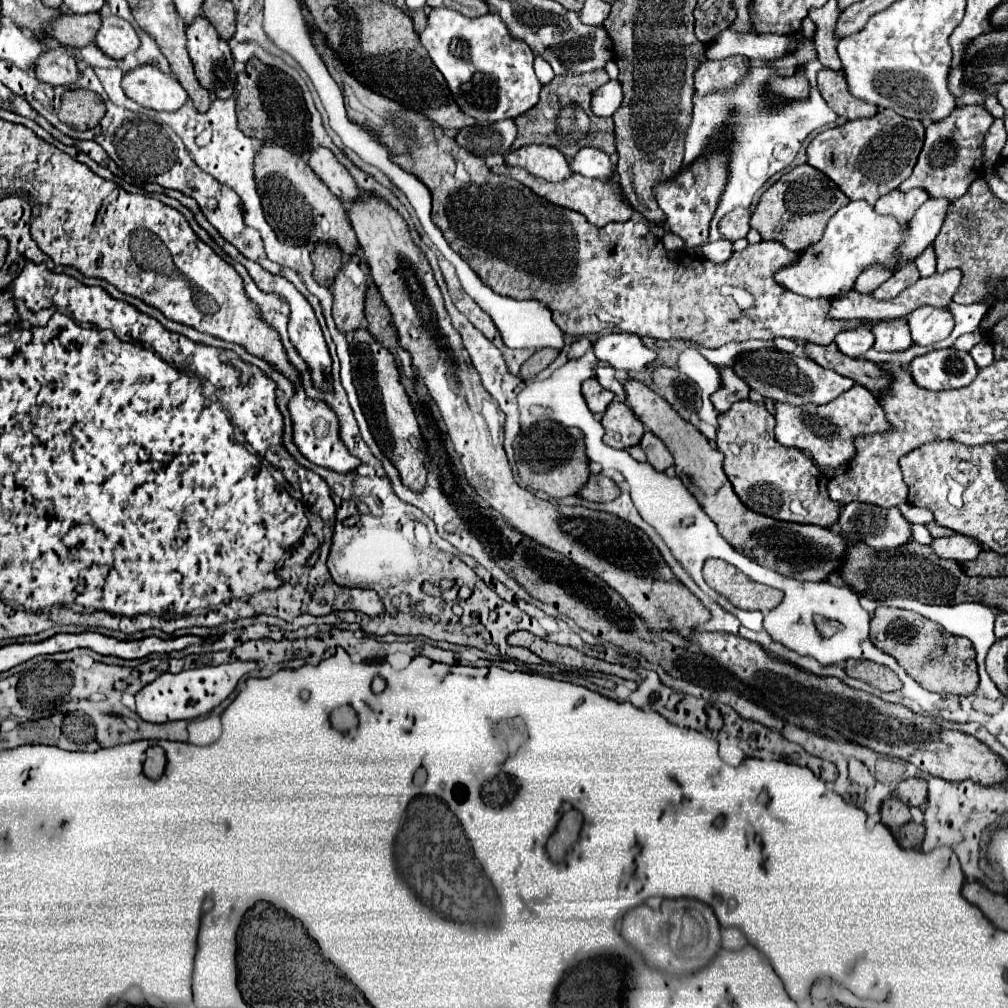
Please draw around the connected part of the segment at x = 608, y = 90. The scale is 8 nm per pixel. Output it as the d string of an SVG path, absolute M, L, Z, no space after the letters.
M610 80L606 85L594 91L592 111L600 117L610 117L618 109L623 100L622 87L618 80Z

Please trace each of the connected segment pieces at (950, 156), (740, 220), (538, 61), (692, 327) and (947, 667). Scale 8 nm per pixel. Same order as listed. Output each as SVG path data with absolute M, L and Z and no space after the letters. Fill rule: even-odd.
M964 105L956 107L946 119L938 123L930 123L926 127L926 141L918 163L912 175L900 183L900 191L908 191L912 187L924 189L930 197L942 199L958 199L962 197L970 183L982 175L982 141L986 131L992 125L992 115L978 105Z
M734 209L732 213L726 213L722 217L722 221L718 223L718 229L722 233L724 239L728 241L736 241L740 237L746 237L746 233L750 231L750 211L748 209Z
M534 57L534 71L536 71L536 75L538 75L538 79L542 81L542 85L548 85L552 79L554 79L554 71L552 71L552 67L548 65L548 61L544 61L542 57Z
M310 25L310 33L320 57L328 61L328 65L334 67L340 77L348 119L368 129L390 151L390 157L396 165L418 177L428 187L428 191L432 193L432 221L438 225L448 245L478 273L478 277L492 291L512 299L538 299L546 303L546 307L552 311L554 323L566 335L584 337L600 333L602 329L620 329L638 337L650 335L654 339L664 341L690 339L700 343L702 347L716 349L728 341L774 337L790 337L796 341L828 345L834 341L836 333L866 325L864 321L828 319L826 313L830 309L830 299L800 297L776 285L774 271L796 259L796 253L788 251L778 241L760 241L756 245L748 245L740 253L734 253L732 259L726 263L712 263L706 257L694 257L694 253L688 251L666 251L662 239L652 237L652 233L648 233L648 223L642 219L630 219L626 223L608 223L602 229L590 225L584 215L552 205L520 181L492 173L486 167L484 157L476 157L464 147L456 145L456 141L446 137L440 125L428 121L428 117L410 111L400 103L360 85L344 69L344 65L340 65L340 59L336 57L336 53L332 53L332 49L328 49L324 39L318 37L320 29L316 25ZM722 287L740 287L754 297L754 305L746 309L746 315L740 315L740 309L732 307L732 295L724 295ZM600 307L604 307L604 311L610 315L608 321L602 321L596 315L596 309Z
M878 607L874 619L870 621L870 637L880 651L892 655L910 673L910 677L928 691L970 695L978 687L974 661L976 651L972 643L944 631L942 625L918 613L896 607Z

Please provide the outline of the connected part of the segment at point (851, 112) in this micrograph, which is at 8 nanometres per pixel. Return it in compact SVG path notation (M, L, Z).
M822 69L816 77L818 89L830 109L834 109L844 119L860 119L860 117L872 117L878 113L876 105L870 105L858 97L852 97L848 91L848 85L844 81L844 75L832 69Z

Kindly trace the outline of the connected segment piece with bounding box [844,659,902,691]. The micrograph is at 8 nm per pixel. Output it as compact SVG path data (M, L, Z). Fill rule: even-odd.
M850 659L844 669L846 669L848 677L862 679L864 683L868 683L872 687L878 687L880 691L898 691L900 685L902 685L894 671L890 671L888 667L876 665L872 661L856 661L856 659Z

